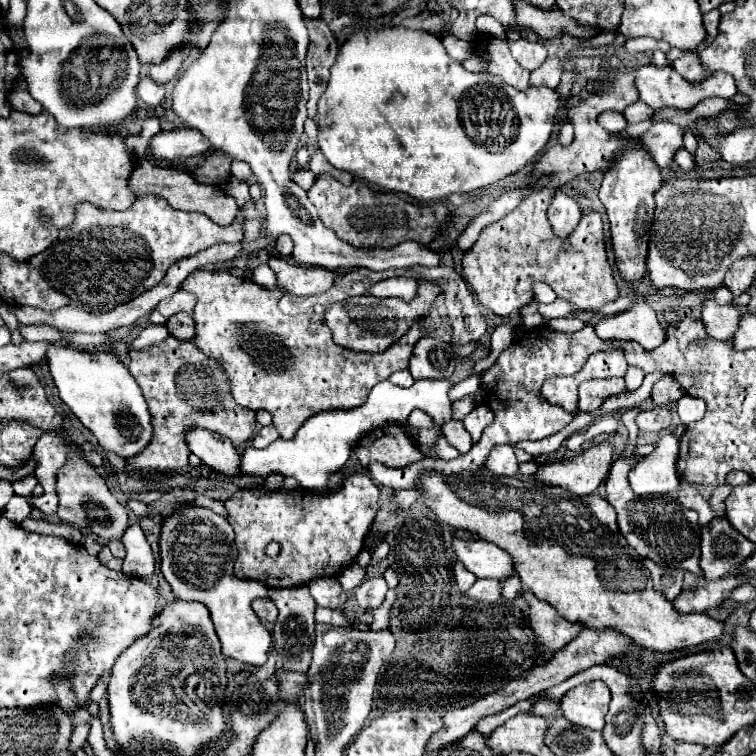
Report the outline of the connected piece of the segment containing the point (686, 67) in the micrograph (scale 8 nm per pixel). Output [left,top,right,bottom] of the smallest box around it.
[674,52,706,82]

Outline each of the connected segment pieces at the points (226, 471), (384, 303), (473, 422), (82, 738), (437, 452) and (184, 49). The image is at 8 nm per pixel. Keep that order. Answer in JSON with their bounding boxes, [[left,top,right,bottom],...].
[[184,428,240,476],[324,282,440,352],[462,404,494,443],[70,724,90,754],[420,434,460,460],[148,42,194,84]]

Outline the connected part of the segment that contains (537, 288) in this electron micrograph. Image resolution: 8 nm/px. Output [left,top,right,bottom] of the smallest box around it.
[534,284,556,304]

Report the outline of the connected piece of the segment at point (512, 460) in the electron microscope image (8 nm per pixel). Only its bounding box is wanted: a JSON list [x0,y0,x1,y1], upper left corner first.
[486,446,518,476]

